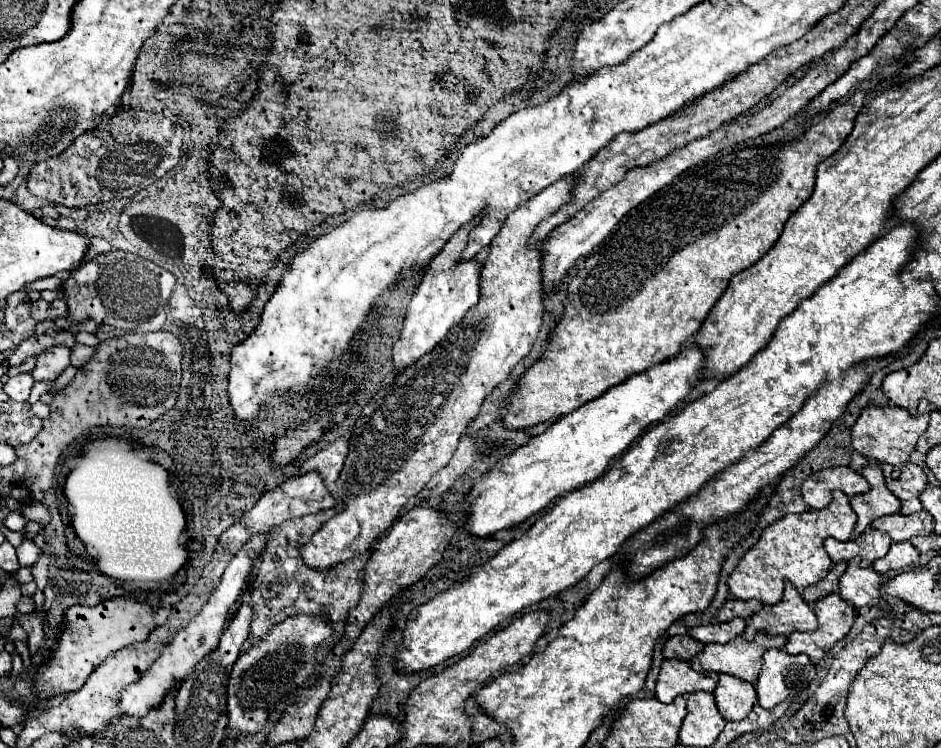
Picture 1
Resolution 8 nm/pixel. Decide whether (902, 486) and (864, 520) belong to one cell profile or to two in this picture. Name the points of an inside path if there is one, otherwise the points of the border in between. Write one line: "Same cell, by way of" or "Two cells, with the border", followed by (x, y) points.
Two cells, with the border (881, 467), (887, 487), (901, 502), (901, 513)

